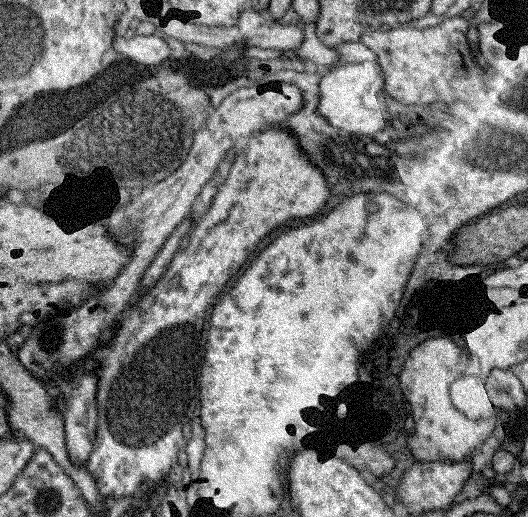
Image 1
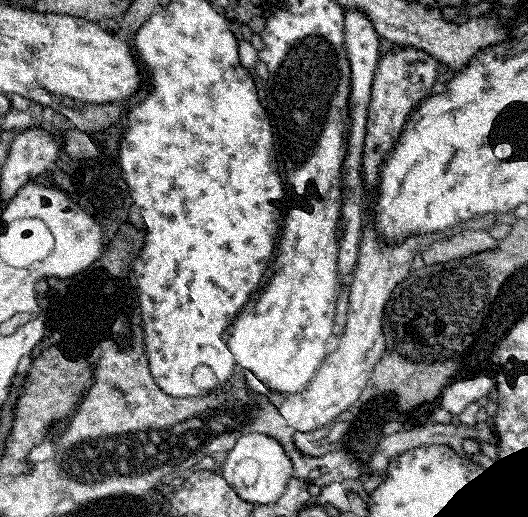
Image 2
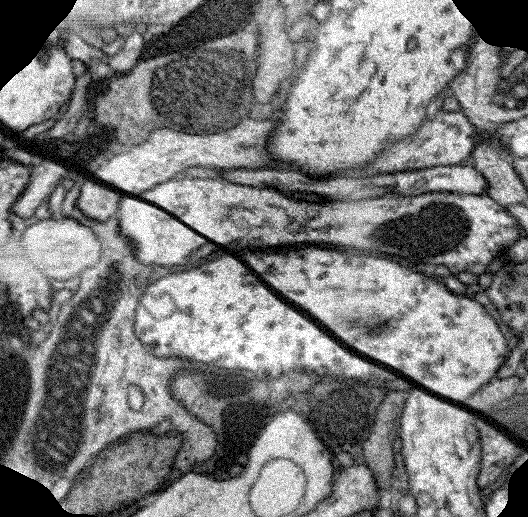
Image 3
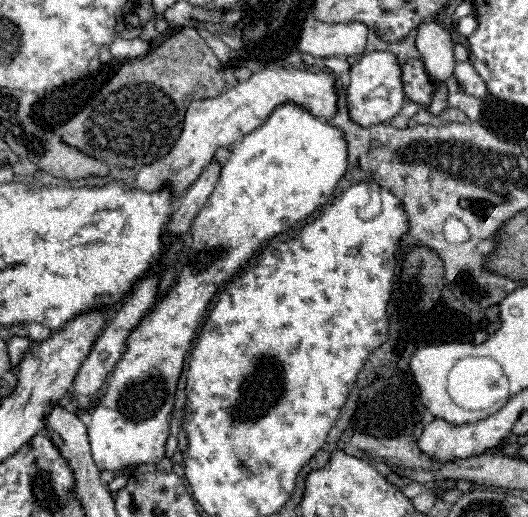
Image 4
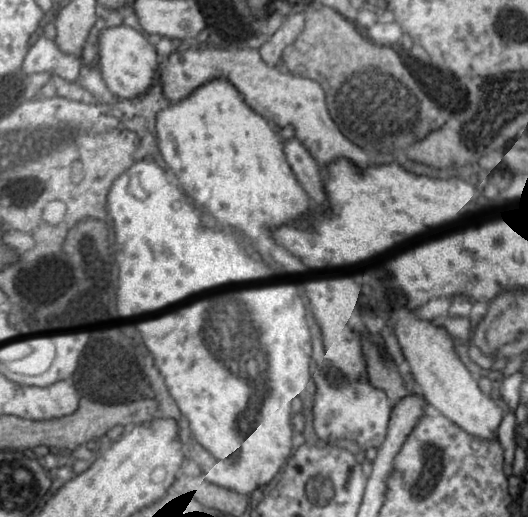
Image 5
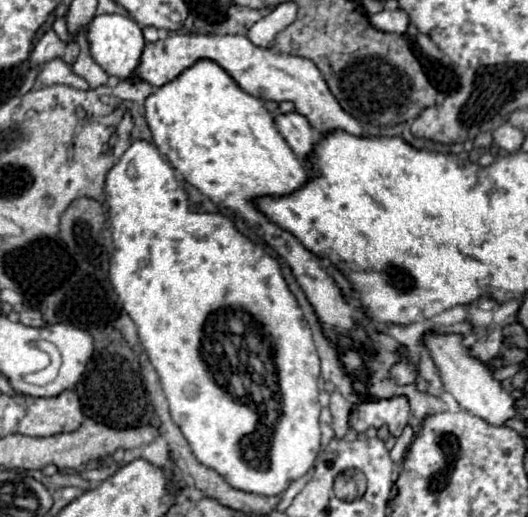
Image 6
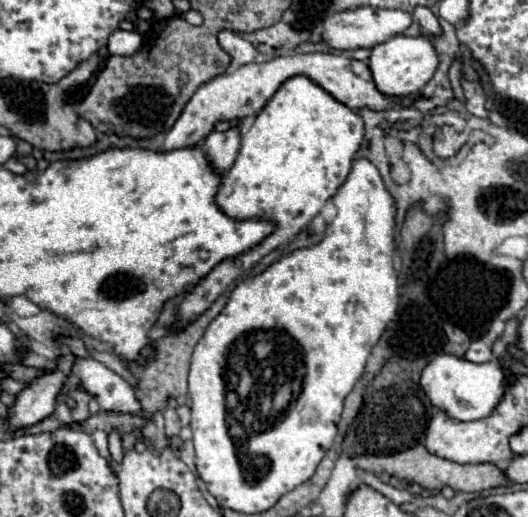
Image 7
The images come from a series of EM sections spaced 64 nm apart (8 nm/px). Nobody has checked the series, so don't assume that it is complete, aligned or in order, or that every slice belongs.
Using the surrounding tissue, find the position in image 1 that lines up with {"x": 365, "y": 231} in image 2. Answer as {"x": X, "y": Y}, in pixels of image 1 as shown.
{"x": 160, "y": 240}

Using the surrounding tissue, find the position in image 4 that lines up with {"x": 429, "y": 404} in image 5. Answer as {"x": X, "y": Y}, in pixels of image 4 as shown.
{"x": 50, "y": 424}

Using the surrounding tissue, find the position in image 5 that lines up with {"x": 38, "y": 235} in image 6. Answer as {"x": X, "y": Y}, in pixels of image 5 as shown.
{"x": 44, "y": 247}

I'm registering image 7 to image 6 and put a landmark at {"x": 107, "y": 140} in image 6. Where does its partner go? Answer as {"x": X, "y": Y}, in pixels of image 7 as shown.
{"x": 400, "y": 164}

